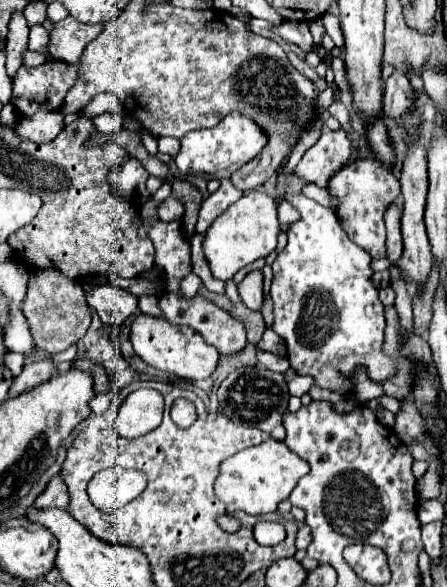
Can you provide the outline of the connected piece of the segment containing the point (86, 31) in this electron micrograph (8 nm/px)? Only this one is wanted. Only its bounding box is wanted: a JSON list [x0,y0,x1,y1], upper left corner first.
[48,17,102,63]

